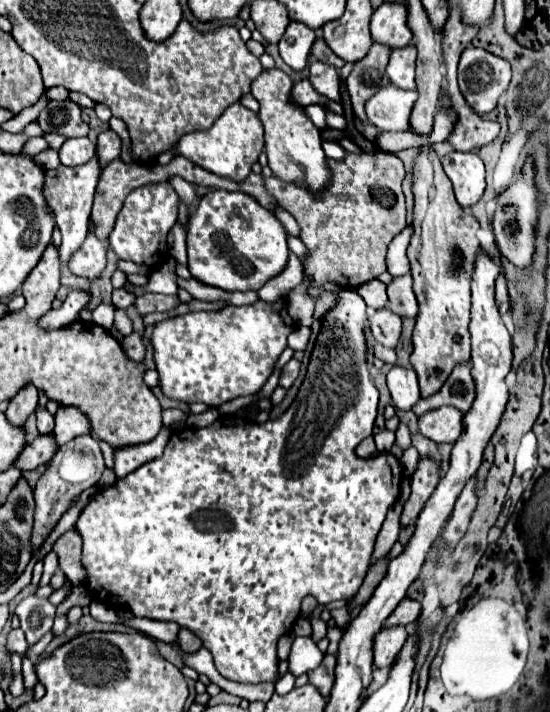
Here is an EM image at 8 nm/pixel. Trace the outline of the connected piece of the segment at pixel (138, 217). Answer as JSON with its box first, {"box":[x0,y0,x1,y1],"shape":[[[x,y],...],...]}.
{"box":[109,184,179,264],"shape":[[[145,184],[135,188],[123,202],[121,212],[117,214],[117,222],[113,232],[109,234],[111,248],[117,252],[121,260],[131,260],[137,264],[157,264],[155,254],[167,254],[165,238],[171,226],[177,222],[179,214],[179,196],[171,184]]]}

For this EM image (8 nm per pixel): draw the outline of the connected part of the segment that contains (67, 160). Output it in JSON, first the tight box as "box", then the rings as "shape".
{"box":[59,138,95,166],"shape":[[[69,138],[59,148],[59,158],[63,166],[81,166],[95,154],[95,144],[89,138]]]}

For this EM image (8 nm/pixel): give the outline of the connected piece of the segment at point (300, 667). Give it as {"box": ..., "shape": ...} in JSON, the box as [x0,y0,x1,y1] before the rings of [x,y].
{"box":[287,636,323,676],"shape":[[[297,636],[293,640],[293,646],[291,646],[291,654],[287,658],[289,662],[289,672],[293,676],[301,676],[301,674],[307,674],[311,672],[313,668],[317,668],[323,660],[323,652],[317,648],[317,644],[311,640],[311,638],[301,638]]]}

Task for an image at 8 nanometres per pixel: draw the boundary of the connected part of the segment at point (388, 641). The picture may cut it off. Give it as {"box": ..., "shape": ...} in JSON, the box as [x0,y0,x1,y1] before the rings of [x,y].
{"box":[375,626,407,668],"shape":[[[393,626],[393,628],[381,628],[381,632],[375,636],[375,666],[385,668],[391,666],[401,652],[405,640],[407,640],[407,630],[403,626]]]}

